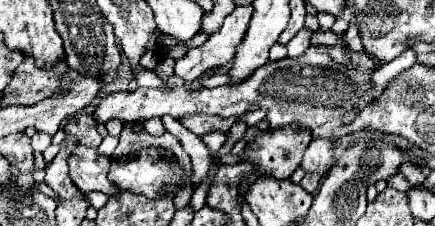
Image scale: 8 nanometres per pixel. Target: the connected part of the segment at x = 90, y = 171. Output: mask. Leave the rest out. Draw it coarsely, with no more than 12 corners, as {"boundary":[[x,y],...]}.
{"boundary":[[78,147],[70,177],[84,193],[108,197],[120,189],[104,173],[110,157]]}

